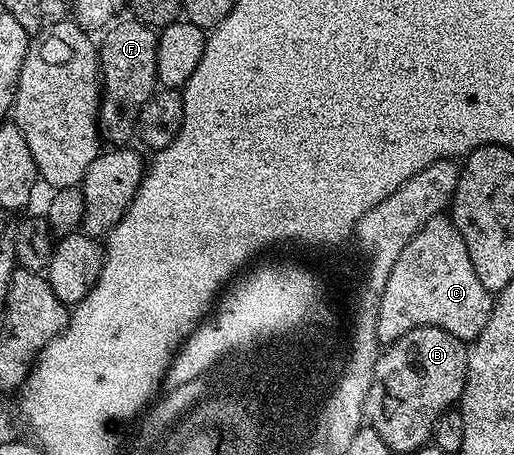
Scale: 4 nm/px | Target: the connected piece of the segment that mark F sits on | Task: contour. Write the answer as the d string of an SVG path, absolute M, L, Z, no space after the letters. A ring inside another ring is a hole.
M134 17L124 23L116 22L106 28L103 43L98 44L101 98L99 100L99 134L111 145L127 145L137 131L139 114L157 90L157 45L156 28L148 27Z

